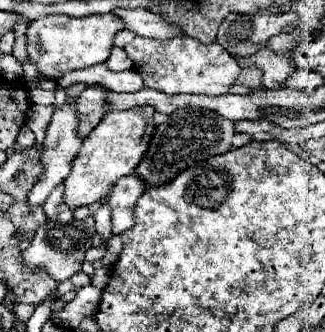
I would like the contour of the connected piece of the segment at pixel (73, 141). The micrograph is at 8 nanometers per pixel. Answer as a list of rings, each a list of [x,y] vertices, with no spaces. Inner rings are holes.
[[[67,98],[67,104],[61,112],[53,114],[53,120],[47,130],[47,138],[43,142],[43,176],[29,192],[29,204],[43,204],[51,190],[65,180],[71,172],[71,162],[81,148],[81,140],[77,136],[77,114],[73,110],[75,98]]]

